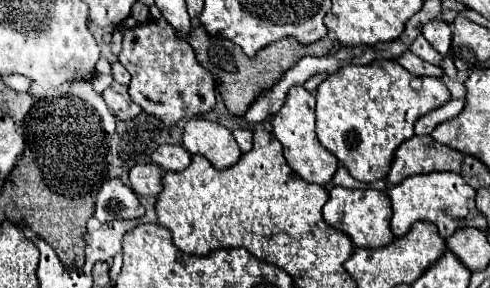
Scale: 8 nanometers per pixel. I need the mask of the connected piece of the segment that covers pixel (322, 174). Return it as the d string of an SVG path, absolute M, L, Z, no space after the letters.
M304 86L290 88L284 106L272 118L272 134L282 144L284 158L286 158L288 166L294 170L294 174L298 174L306 182L314 182L314 184L330 182L330 178L334 176L334 172L338 168L338 160L316 138L316 132L314 132L314 94L312 92L308 92Z

